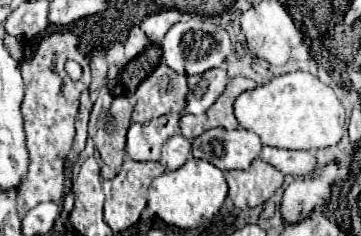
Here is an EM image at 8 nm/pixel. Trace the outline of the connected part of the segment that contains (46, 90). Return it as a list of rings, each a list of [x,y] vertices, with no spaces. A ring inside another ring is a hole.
[[[58,33],[46,37],[38,45],[34,59],[20,59],[20,69],[26,85],[22,101],[22,117],[24,117],[26,147],[30,155],[28,175],[22,179],[18,189],[18,213],[24,215],[28,209],[32,209],[42,201],[60,203],[64,195],[64,161],[74,139],[78,97],[90,85],[90,67],[88,59],[78,51],[78,37],[74,37],[72,33],[64,35]],[[66,59],[76,59],[84,69],[80,81],[72,83],[64,73]]]

